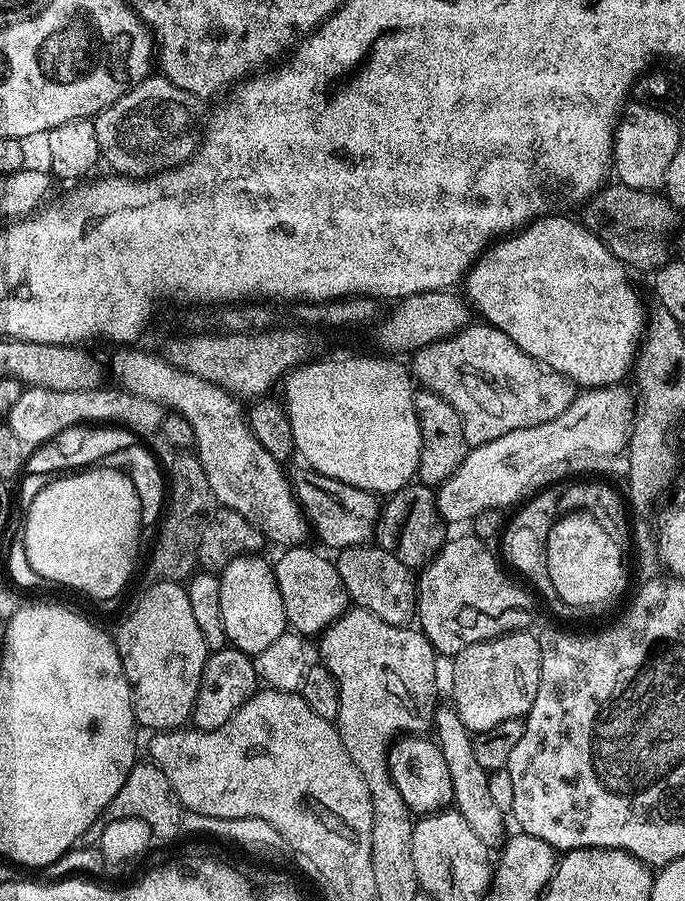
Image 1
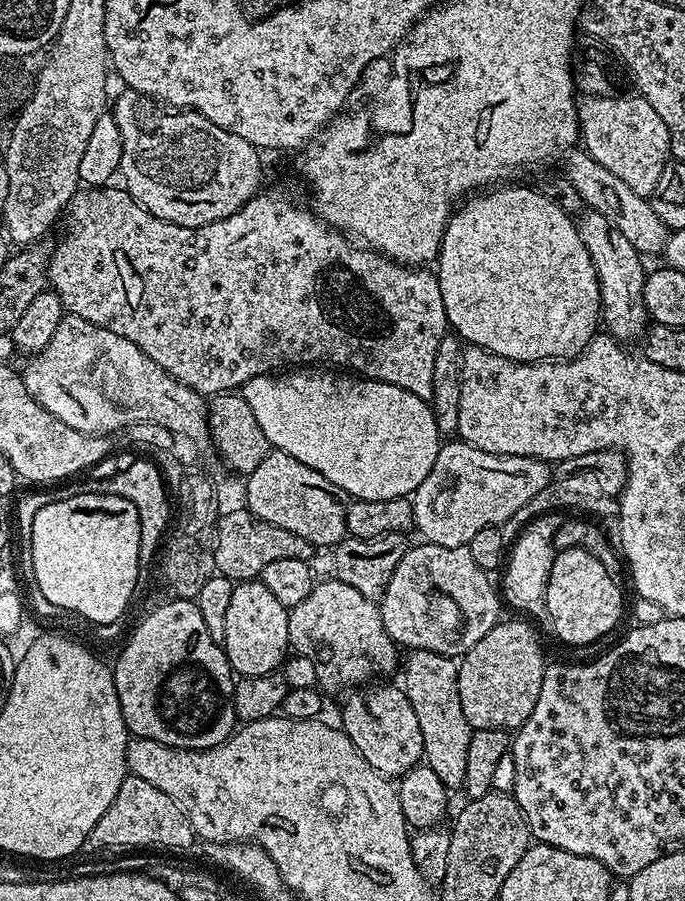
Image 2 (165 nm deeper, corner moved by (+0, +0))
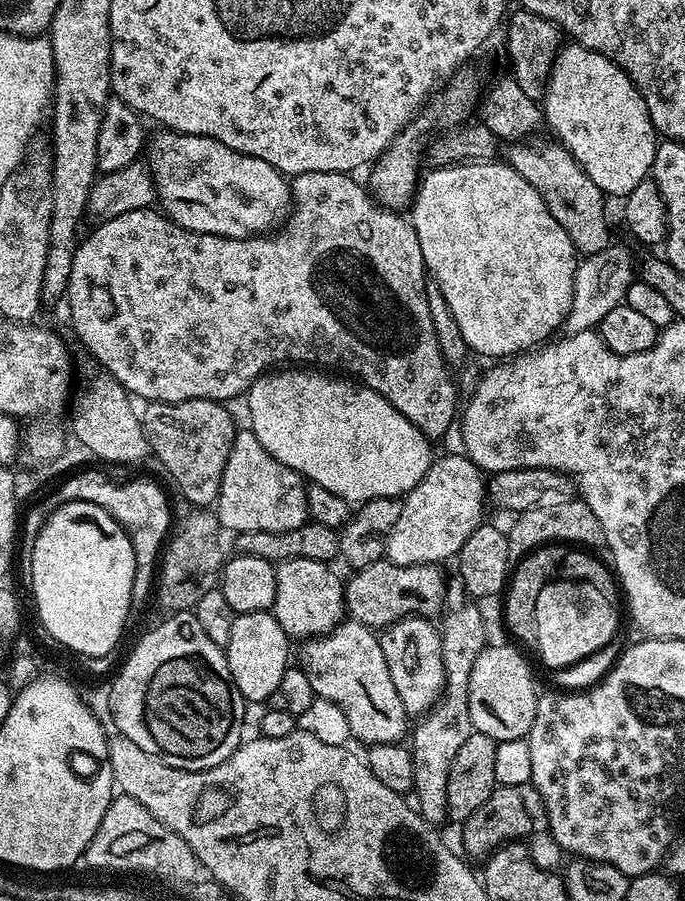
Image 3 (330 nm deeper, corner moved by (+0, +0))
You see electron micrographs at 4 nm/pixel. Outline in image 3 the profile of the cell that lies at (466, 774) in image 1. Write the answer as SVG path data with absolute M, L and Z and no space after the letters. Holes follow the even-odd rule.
M404 616L379 633L382 654L386 654L386 666L402 698L402 706L410 714L423 714L436 704L444 691L444 663L440 629L431 619L422 616Z

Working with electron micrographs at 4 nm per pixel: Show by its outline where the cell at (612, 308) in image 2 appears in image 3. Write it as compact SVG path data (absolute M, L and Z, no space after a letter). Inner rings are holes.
M512 142L507 145L506 162L518 170L518 174L522 174L522 178L526 178L526 182L538 190L538 194L542 194L542 202L546 202L550 214L554 214L558 226L570 234L570 242L576 247L577 253L581 257L587 257L608 248L610 241L608 220L604 217L604 193L598 186L594 186L594 182L590 182L582 166L578 166L578 162L564 149L563 144L524 143L528 142Z

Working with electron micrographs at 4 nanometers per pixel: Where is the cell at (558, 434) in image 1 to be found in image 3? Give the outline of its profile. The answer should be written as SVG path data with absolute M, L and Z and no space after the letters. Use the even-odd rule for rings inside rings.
M467 455L444 456L433 459L430 470L418 486L403 497L402 514L392 524L386 537L386 559L398 566L439 564L459 557L462 546L470 534L485 519L486 476Z

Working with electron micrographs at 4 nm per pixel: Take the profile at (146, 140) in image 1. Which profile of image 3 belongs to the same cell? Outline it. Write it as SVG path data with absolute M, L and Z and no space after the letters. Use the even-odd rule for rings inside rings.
M160 130L153 140L151 137L147 141L146 167L151 172L159 203L164 203L162 208L168 219L191 232L209 232L245 240L248 236L259 236L283 225L293 207L292 190L284 173L270 166L270 162L230 150L230 146L222 146L222 142L214 138Z

